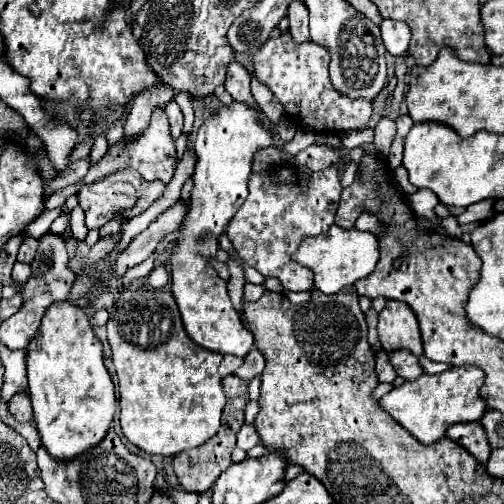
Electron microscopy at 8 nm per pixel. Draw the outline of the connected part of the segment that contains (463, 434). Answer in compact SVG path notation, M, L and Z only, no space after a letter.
M460 423L460 425L452 425L446 431L446 437L450 437L452 441L460 443L466 451L470 451L480 463L486 463L490 457L490 445L488 439L484 437L484 427L478 423Z

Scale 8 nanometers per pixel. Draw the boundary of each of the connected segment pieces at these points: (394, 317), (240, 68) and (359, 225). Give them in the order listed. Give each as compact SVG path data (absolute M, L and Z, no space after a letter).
M386 301L378 321L380 343L386 351L410 349L414 355L422 353L422 337L416 315L402 301Z
M236 61L228 63L228 77L226 77L224 87L232 95L232 99L244 101L244 103L248 103L252 107L256 105L254 97L250 93L250 73L244 69L244 65L240 65Z
M362 213L355 223L355 228L361 231L369 231L377 236L383 235L384 231L380 226L378 217L370 213Z

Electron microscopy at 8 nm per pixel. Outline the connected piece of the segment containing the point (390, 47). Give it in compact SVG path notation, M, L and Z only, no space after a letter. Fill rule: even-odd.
M384 19L380 23L380 31L382 31L382 41L386 45L386 51L390 55L394 55L394 57L406 55L408 43L410 43L410 29L408 29L408 25L404 25L400 21Z

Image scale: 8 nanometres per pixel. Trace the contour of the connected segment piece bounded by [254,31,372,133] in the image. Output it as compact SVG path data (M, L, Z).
M288 31L278 37L270 37L256 53L254 53L254 75L266 85L274 97L284 105L286 117L296 127L306 127L310 131L362 131L368 127L372 107L370 101L364 99L348 99L334 91L328 77L330 53L322 45L314 41L292 41Z

